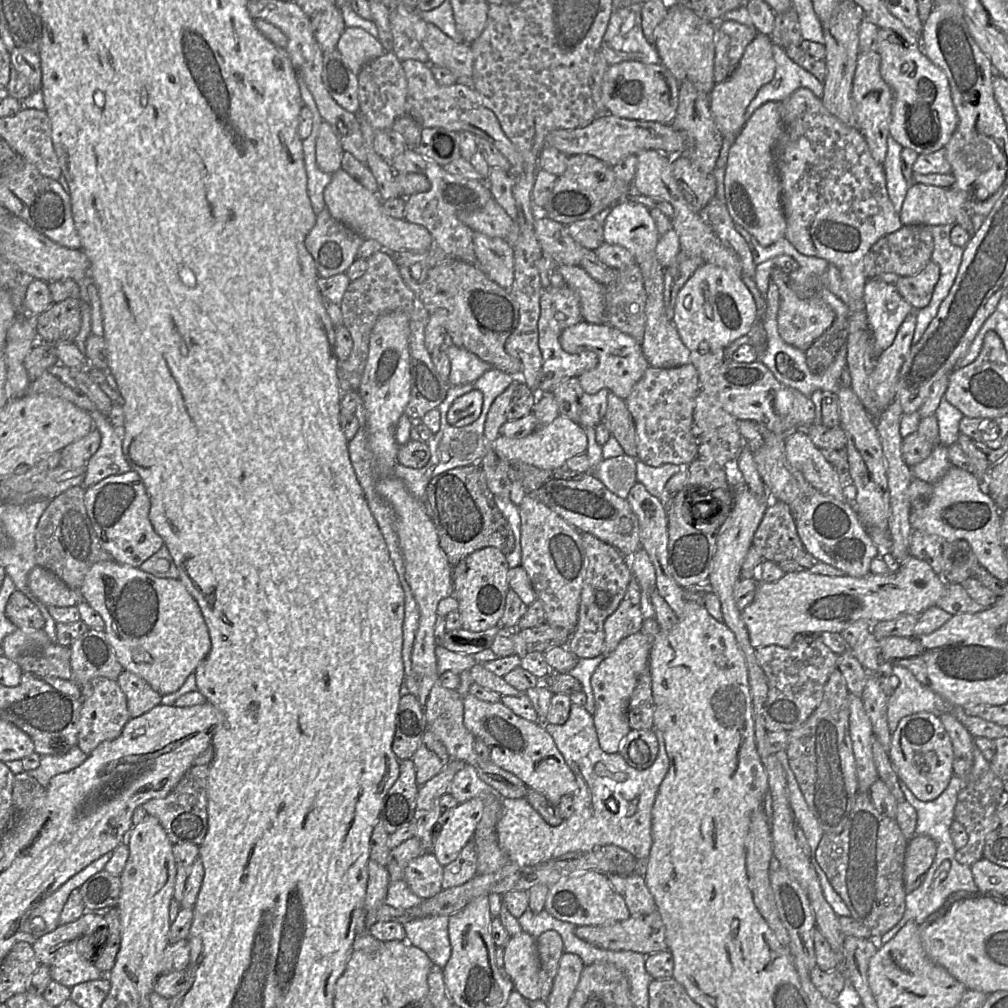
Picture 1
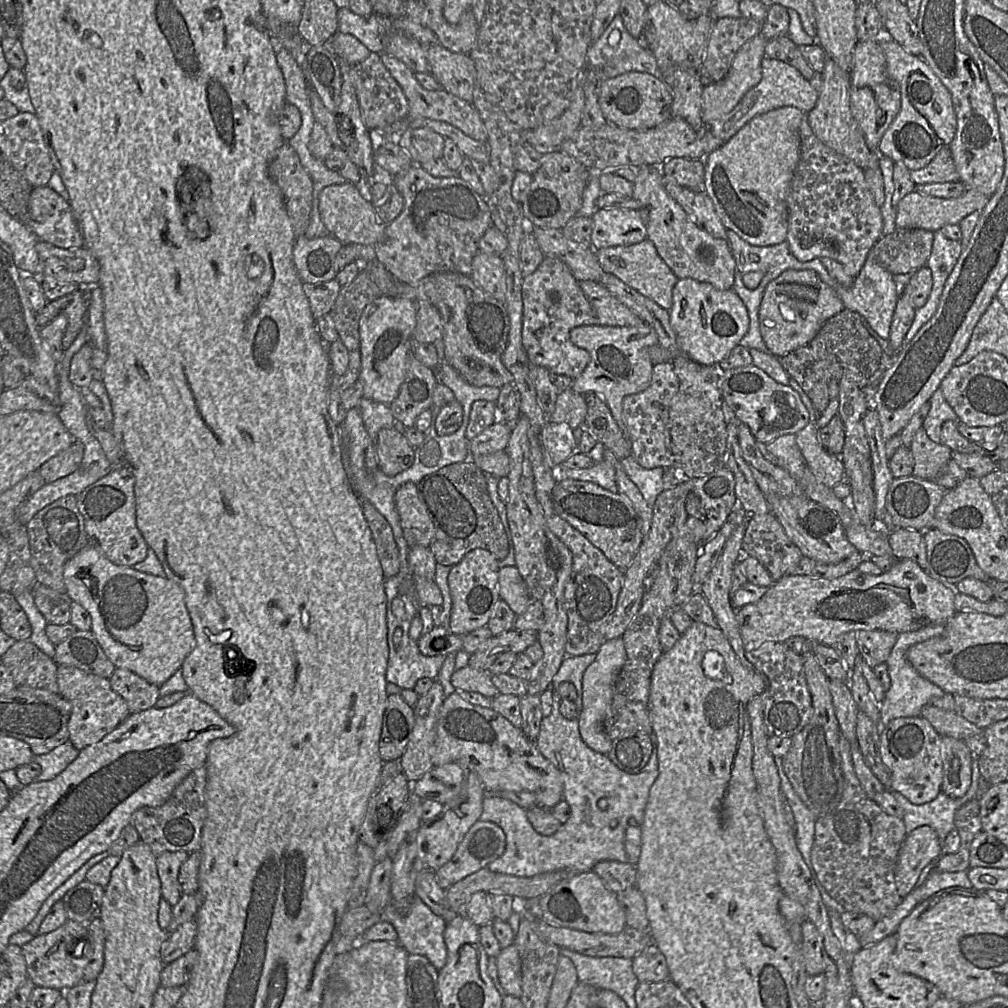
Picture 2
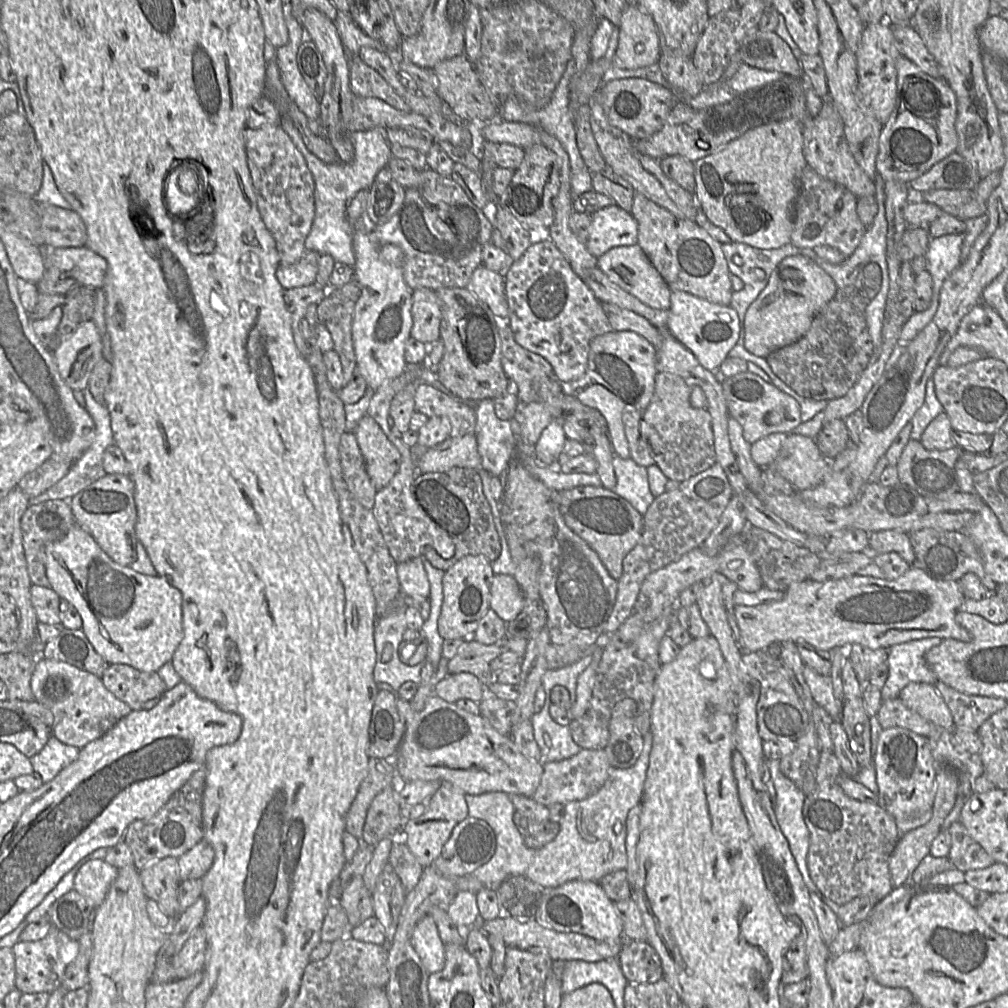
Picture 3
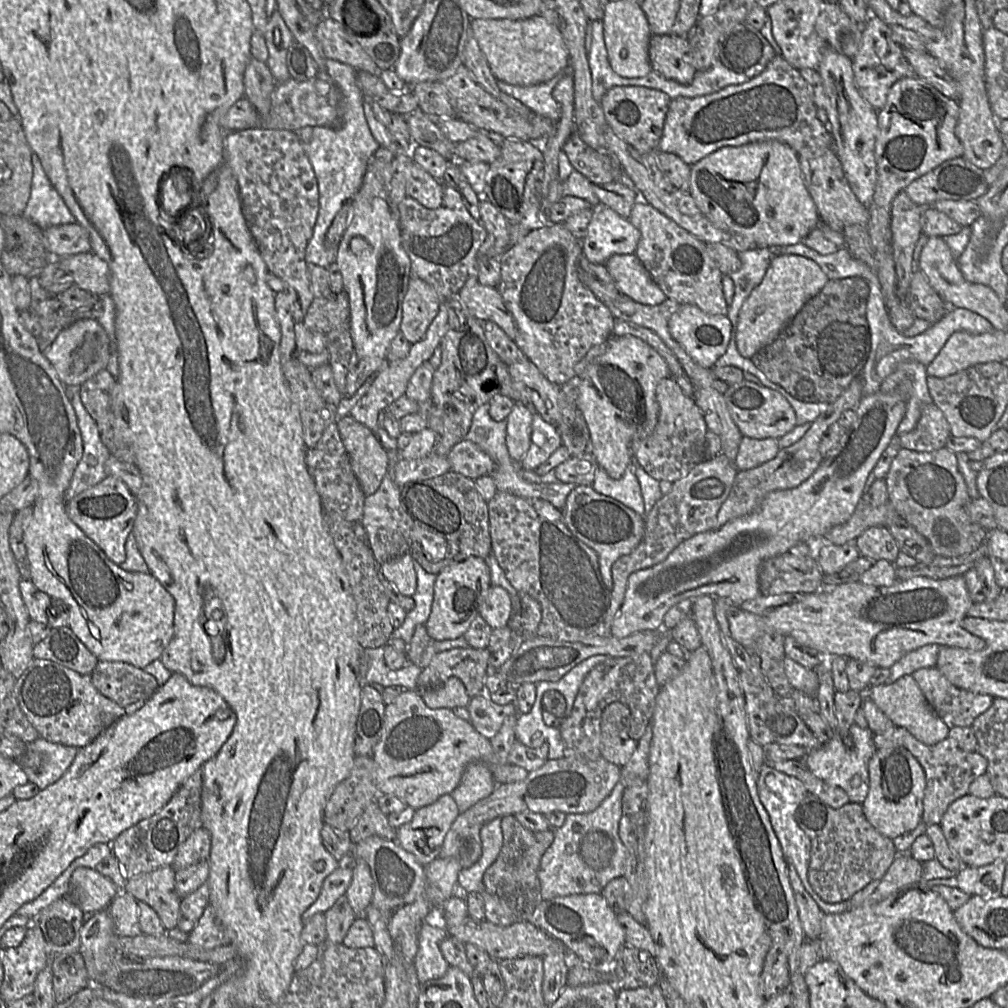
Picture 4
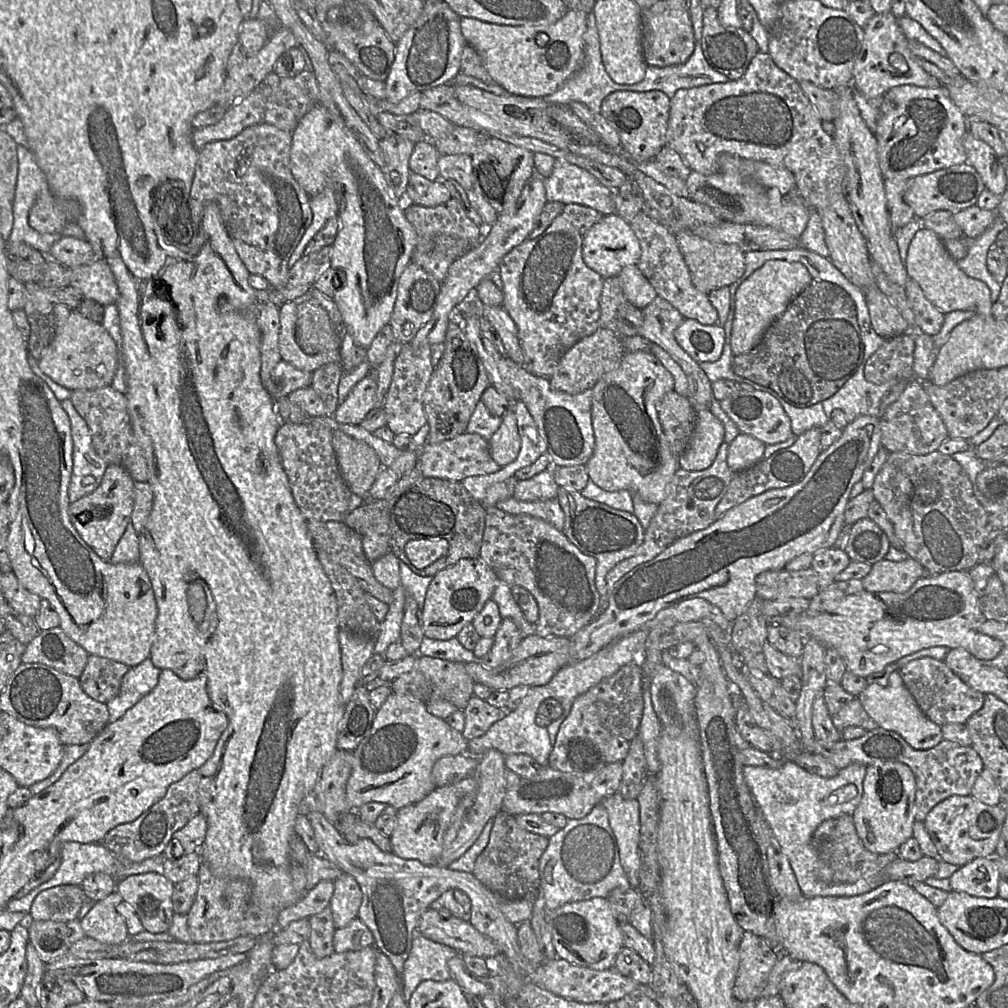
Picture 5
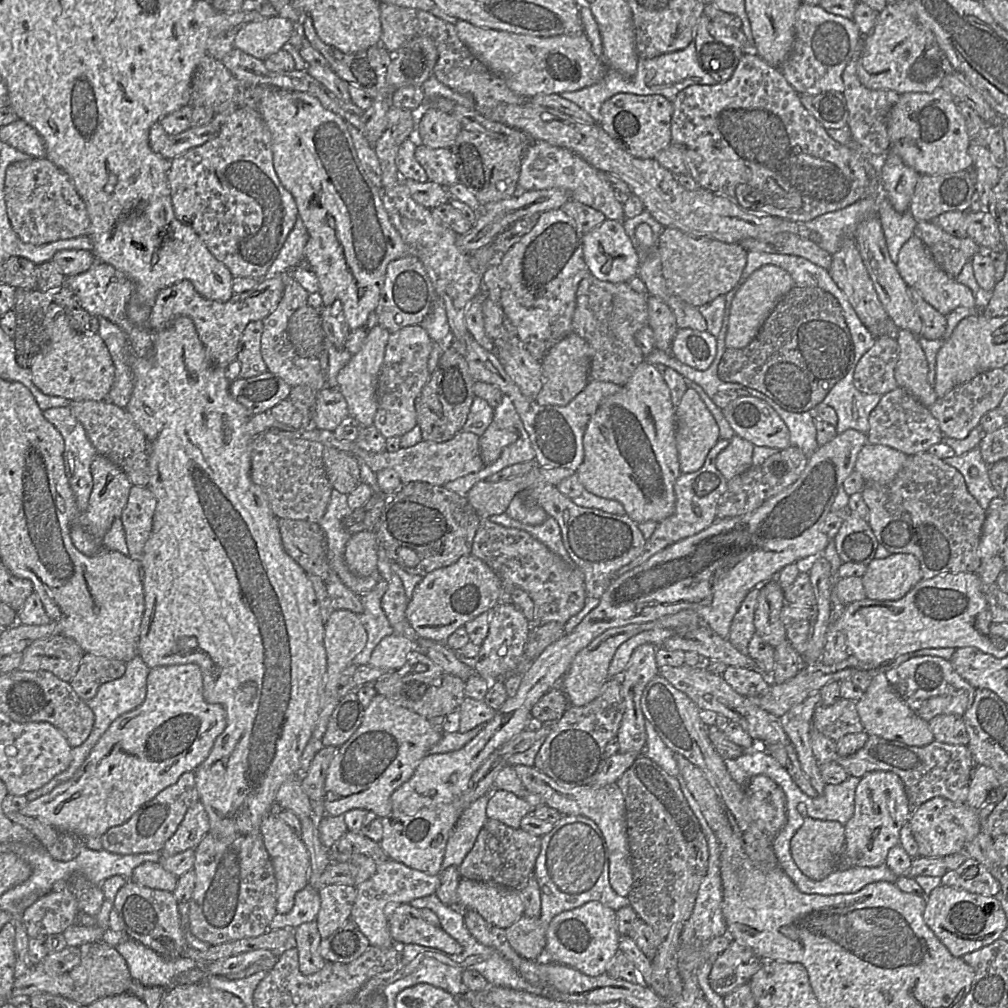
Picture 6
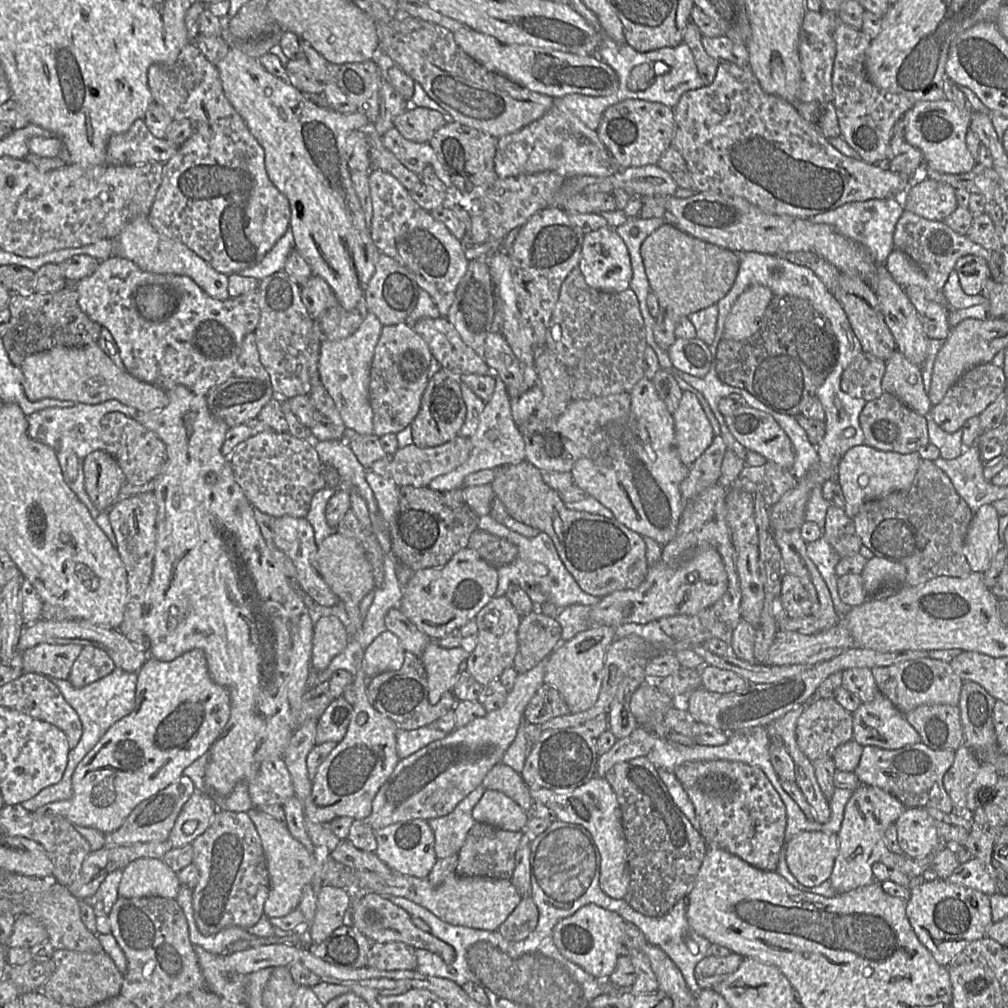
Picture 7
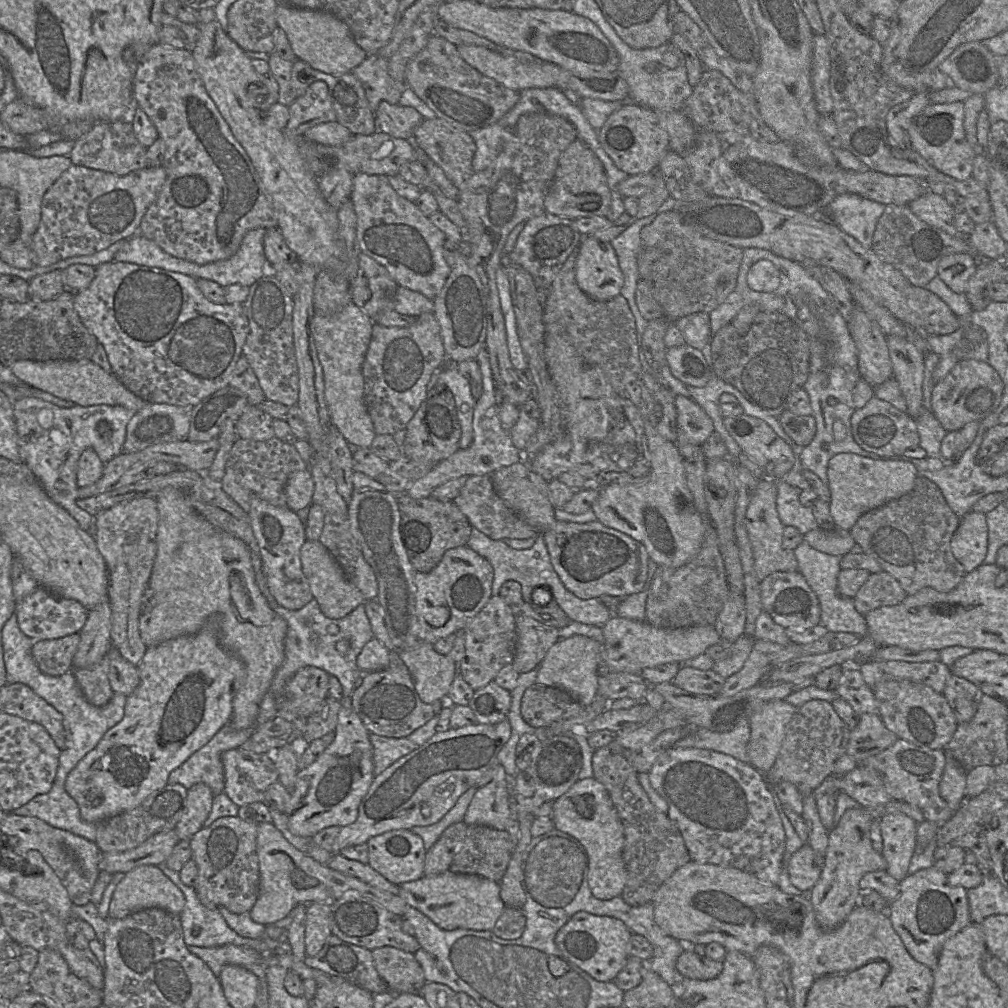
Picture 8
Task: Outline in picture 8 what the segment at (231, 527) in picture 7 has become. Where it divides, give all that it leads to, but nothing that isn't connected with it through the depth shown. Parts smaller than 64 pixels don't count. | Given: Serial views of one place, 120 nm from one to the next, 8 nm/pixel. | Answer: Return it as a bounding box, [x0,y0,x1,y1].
[139,488,287,730]

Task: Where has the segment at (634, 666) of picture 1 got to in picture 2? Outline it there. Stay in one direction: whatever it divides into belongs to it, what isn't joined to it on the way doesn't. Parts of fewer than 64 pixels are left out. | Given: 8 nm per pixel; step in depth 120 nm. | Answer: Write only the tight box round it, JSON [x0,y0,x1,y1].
[578,637,626,756]

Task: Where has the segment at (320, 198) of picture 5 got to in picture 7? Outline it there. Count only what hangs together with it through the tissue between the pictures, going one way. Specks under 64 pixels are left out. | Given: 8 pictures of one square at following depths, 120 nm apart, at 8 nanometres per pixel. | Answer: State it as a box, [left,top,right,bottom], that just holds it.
[238,228,294,280]

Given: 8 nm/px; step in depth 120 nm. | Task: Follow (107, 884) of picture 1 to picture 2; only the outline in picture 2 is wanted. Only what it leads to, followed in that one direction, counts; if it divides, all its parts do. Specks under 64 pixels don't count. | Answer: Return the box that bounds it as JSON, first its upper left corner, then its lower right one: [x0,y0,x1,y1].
[61,880,105,923]

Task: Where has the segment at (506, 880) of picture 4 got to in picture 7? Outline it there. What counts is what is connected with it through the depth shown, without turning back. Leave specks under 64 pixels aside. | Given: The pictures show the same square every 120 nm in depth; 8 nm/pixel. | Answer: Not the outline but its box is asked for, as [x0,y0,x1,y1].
[455,823,523,880]

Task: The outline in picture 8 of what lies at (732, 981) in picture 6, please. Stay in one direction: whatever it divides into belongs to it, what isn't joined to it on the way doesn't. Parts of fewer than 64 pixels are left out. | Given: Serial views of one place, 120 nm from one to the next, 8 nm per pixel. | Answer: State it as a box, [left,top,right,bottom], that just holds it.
[677,950,723,980]

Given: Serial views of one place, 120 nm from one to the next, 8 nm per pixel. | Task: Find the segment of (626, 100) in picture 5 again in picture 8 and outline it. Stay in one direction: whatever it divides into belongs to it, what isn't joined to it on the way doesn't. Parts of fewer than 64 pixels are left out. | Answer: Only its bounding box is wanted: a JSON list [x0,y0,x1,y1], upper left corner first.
[598,104,669,176]

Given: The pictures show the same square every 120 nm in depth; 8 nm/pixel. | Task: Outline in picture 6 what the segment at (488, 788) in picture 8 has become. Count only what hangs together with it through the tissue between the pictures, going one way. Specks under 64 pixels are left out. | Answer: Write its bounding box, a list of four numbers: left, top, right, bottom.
[486,790,531,829]

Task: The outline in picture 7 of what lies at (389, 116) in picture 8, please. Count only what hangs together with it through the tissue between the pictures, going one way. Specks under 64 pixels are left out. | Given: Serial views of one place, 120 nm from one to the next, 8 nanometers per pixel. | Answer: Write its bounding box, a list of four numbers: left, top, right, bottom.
[394,107,447,143]

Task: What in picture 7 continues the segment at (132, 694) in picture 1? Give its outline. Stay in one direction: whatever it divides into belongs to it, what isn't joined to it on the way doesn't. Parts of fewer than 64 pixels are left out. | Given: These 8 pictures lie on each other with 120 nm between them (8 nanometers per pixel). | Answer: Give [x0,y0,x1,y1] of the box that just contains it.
[68,646,116,688]

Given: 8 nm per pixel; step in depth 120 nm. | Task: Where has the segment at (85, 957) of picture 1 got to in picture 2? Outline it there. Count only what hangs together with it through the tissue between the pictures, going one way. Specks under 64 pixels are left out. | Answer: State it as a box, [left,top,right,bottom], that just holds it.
[22,920,89,991]

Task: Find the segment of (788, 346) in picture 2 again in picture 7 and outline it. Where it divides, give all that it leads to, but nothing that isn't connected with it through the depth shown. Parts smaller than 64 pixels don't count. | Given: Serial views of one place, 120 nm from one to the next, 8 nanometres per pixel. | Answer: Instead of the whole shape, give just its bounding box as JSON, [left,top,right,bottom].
[722,287,773,341]

